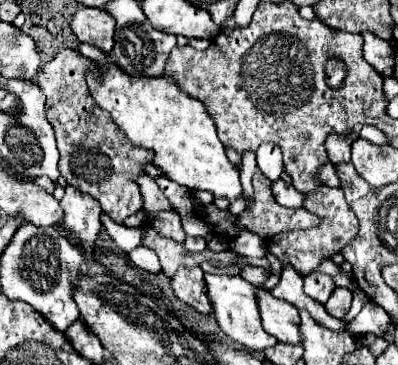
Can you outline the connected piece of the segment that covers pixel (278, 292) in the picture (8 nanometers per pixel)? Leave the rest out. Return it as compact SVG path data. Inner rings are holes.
M283 264L281 280L279 280L279 284L273 286L269 292L271 292L275 298L281 298L281 300L293 304L297 310L309 310L311 316L315 316L319 324L325 324L325 326L329 326L329 328L335 330L335 332L337 332L337 330L345 330L345 322L341 322L341 320L329 316L329 314L325 312L325 308L323 308L319 302L311 300L311 298L303 292L303 278L297 274L291 264Z

